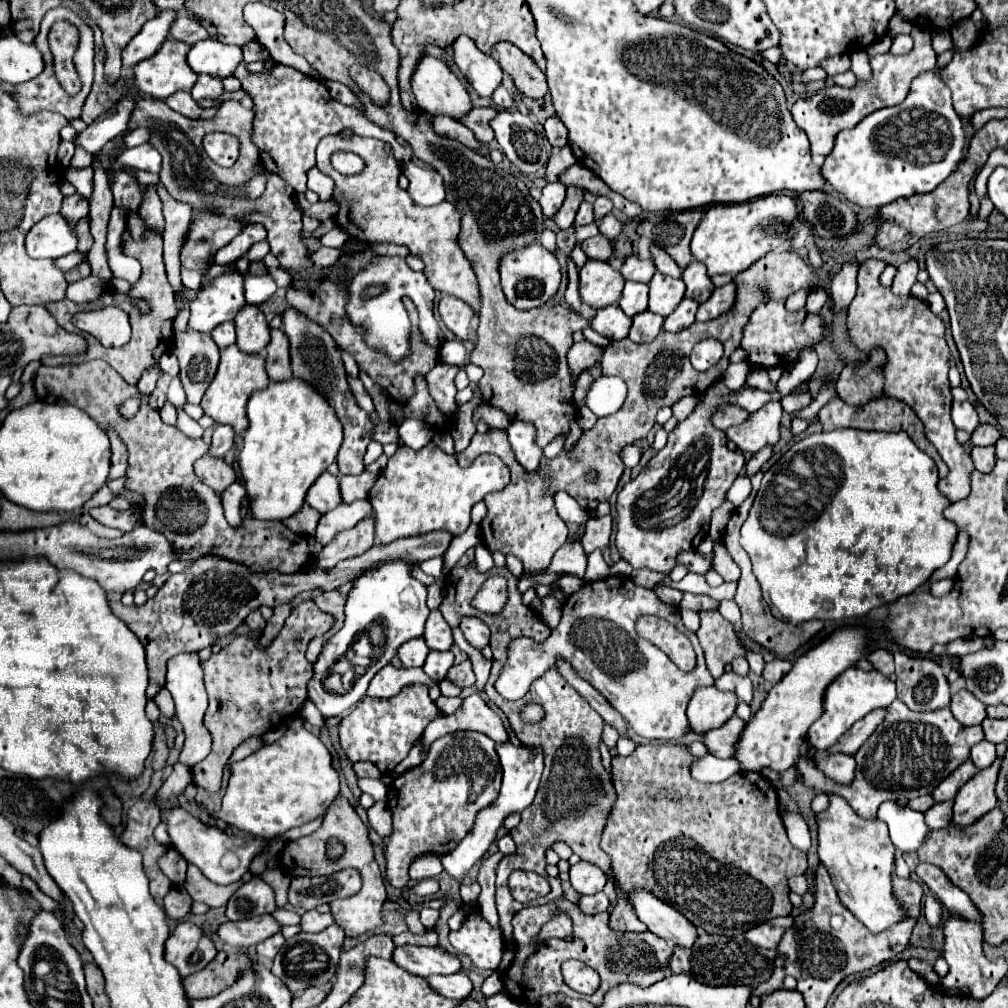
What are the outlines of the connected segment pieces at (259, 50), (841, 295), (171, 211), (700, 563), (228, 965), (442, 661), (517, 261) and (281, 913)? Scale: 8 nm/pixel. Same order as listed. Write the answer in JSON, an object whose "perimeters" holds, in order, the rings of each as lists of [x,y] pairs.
{"perimeters":[[[[251,39],[251,41],[245,43],[241,49],[243,49],[243,61],[245,61],[245,63],[263,61],[265,57],[269,57],[267,49],[263,49],[263,45],[261,45],[257,39]]],[[[847,261],[843,263],[841,271],[833,277],[833,283],[831,283],[831,313],[837,315],[841,313],[849,303],[851,299],[855,297],[855,291],[857,291],[857,261]]],[[[131,167],[131,171],[137,175],[137,181],[141,181],[141,185],[155,183],[155,185],[157,185],[157,191],[159,191],[159,197],[161,197],[161,201],[163,201],[163,215],[165,215],[165,233],[163,233],[165,253],[163,253],[163,259],[165,259],[167,275],[169,275],[169,279],[171,279],[171,283],[173,283],[173,289],[175,289],[175,297],[179,298],[183,304],[183,311],[181,311],[173,321],[173,331],[175,333],[187,331],[189,302],[184,294],[185,287],[183,283],[181,283],[181,277],[179,277],[179,255],[181,255],[181,249],[183,249],[183,245],[185,245],[189,227],[191,227],[191,223],[193,223],[191,207],[185,205],[185,203],[175,201],[175,199],[167,193],[167,189],[161,185],[159,175],[151,175],[151,173],[133,169],[133,167]]],[[[681,551],[677,555],[677,565],[685,565],[693,573],[705,573],[711,569],[711,557],[703,557],[697,551]]],[[[219,951],[217,957],[199,973],[183,979],[183,987],[189,999],[215,997],[229,989],[243,969],[251,967],[251,959],[241,951]]],[[[431,651],[431,653],[427,655],[427,659],[425,659],[423,671],[425,671],[435,683],[439,683],[439,681],[443,681],[443,677],[445,677],[447,671],[451,669],[451,665],[453,665],[453,653],[451,653],[451,651],[443,651],[443,653]]],[[[529,245],[527,249],[519,249],[515,253],[509,253],[503,257],[501,267],[501,285],[507,301],[515,305],[517,309],[531,309],[531,307],[541,307],[545,301],[549,301],[561,283],[561,265],[557,257],[547,251],[543,245]]],[[[275,909],[271,915],[273,915],[281,925],[297,925],[297,923],[299,923],[299,913],[289,911],[289,909]]]]}

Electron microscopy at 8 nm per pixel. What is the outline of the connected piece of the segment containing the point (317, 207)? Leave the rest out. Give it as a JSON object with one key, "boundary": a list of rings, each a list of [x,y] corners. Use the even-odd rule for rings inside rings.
{"boundary":[[[299,193],[299,199],[295,201],[297,203],[297,207],[301,209],[301,213],[303,215],[309,215],[309,217],[313,217],[313,219],[319,219],[319,221],[325,221],[325,219],[331,219],[333,215],[335,215],[335,203],[315,203],[315,205],[311,205],[307,199],[305,199],[305,195],[303,193]]]}

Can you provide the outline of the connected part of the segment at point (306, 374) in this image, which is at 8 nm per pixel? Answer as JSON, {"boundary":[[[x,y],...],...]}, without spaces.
{"boundary":[[[289,307],[283,313],[283,333],[289,337],[289,345],[291,345],[291,369],[293,369],[293,377],[305,381],[307,385],[311,385],[319,395],[323,395],[327,399],[327,403],[335,409],[341,425],[343,425],[343,445],[339,449],[337,455],[337,463],[339,463],[339,471],[341,473],[351,473],[351,475],[359,475],[363,473],[363,455],[367,445],[373,441],[373,427],[375,423],[371,421],[371,417],[357,405],[349,383],[347,383],[347,373],[345,373],[345,365],[341,359],[341,351],[335,343],[335,339],[313,319],[309,319],[307,315],[299,313],[297,309]]]}

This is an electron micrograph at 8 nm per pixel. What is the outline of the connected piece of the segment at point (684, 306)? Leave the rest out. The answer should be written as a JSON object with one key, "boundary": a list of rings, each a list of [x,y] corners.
{"boundary":[[[685,297],[685,299],[677,305],[677,309],[665,319],[663,329],[669,331],[669,333],[679,333],[679,331],[687,329],[687,327],[695,321],[697,307],[699,307],[699,305],[697,305],[695,301],[691,301],[691,299]]]}

